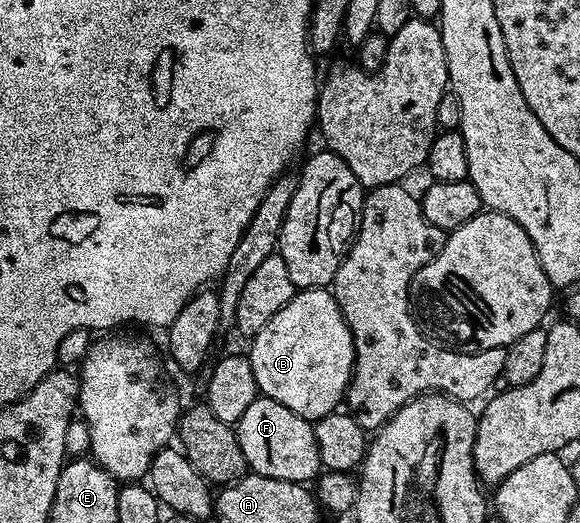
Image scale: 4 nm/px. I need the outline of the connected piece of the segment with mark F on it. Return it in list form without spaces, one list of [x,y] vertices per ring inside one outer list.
[[[260,395],[253,403],[249,403],[245,415],[241,415],[237,422],[237,432],[250,472],[260,473],[269,479],[300,483],[310,482],[320,476],[321,466],[314,424],[289,411],[289,407],[281,407],[281,403]]]

